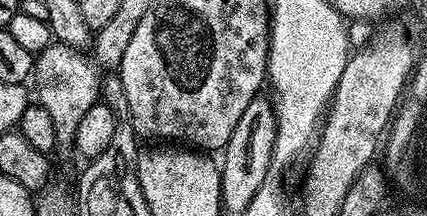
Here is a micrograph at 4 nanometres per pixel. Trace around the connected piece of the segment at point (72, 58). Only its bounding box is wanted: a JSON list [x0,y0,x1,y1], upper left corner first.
[34,41,102,155]

